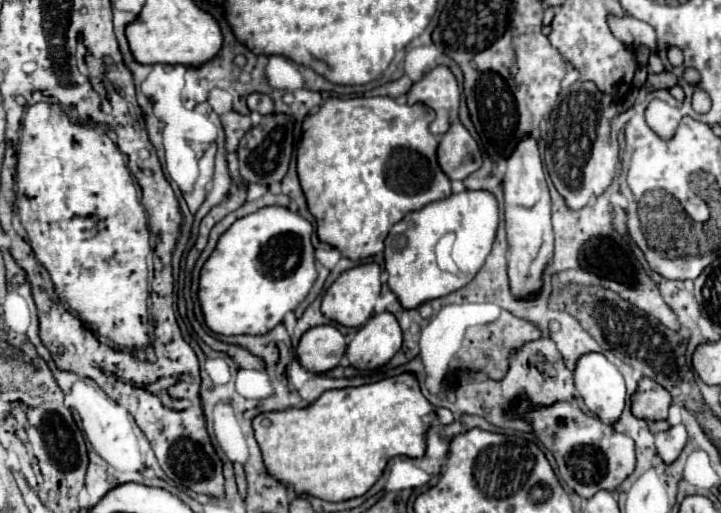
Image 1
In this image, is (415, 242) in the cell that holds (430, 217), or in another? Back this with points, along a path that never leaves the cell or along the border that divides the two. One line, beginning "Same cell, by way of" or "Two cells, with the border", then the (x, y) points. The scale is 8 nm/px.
Same cell, by way of (426, 230)

